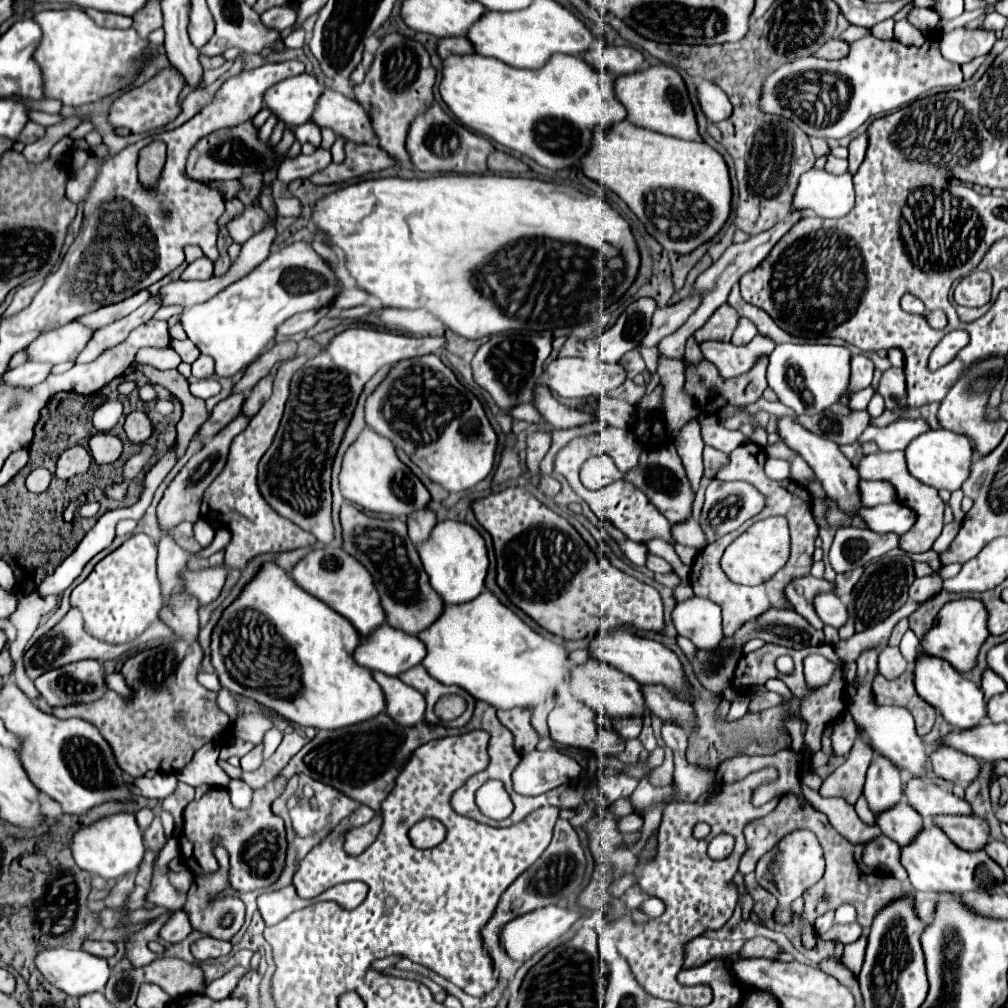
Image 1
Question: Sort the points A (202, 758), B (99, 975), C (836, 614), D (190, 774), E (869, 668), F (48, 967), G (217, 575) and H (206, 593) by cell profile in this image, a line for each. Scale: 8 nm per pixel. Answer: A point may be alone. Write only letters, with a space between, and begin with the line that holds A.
A D
B F
C
E
G H

